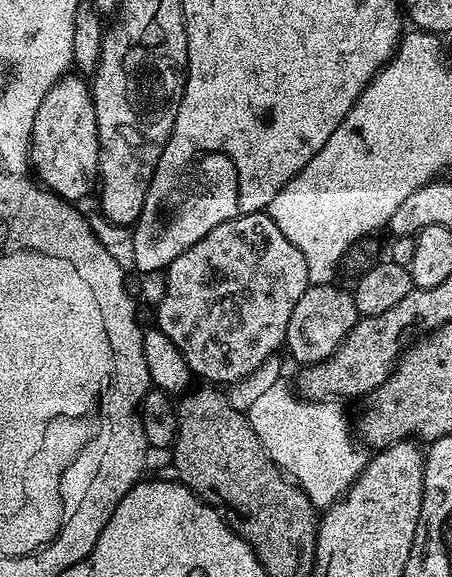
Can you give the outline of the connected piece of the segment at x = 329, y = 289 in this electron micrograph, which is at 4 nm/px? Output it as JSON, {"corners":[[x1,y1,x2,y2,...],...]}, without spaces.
{"corners":[[334,283,312,284,307,287,305,294,301,294,297,306,293,306,293,315,289,317,289,330,287,331,285,348,286,351,291,351,292,358,297,362,296,365,316,364,325,358,329,358,339,349,340,342,349,334,349,330,353,330,353,326,361,318,355,305,354,295,348,289,346,292,343,288,335,287]]}

